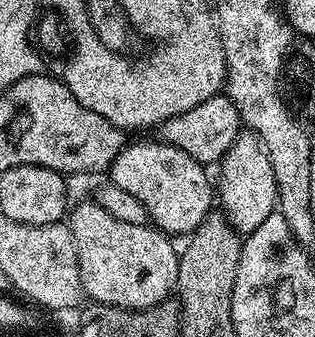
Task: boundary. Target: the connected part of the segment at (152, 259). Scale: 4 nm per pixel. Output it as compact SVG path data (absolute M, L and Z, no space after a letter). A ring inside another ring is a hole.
M95 200L81 202L76 206L77 203L68 211L67 225L75 240L82 291L88 297L90 294L94 303L119 302L127 310L146 310L164 302L174 293L179 272L179 250L169 243L172 242L170 235L162 234L149 224L123 224L123 220L115 220L111 212L104 210Z

